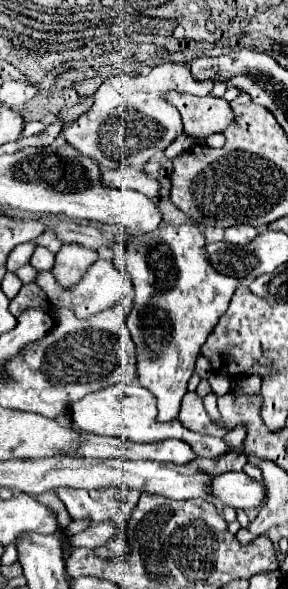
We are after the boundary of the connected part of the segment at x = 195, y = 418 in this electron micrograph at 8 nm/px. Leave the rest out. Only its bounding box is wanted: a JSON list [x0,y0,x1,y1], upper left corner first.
[180,392,229,437]

